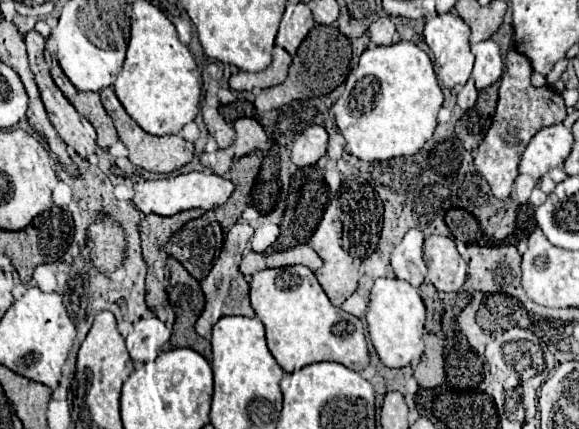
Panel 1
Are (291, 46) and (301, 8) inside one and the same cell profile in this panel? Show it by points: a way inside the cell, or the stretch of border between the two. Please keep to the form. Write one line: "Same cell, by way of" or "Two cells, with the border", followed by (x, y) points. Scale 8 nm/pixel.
Same cell, by way of (292, 34)

